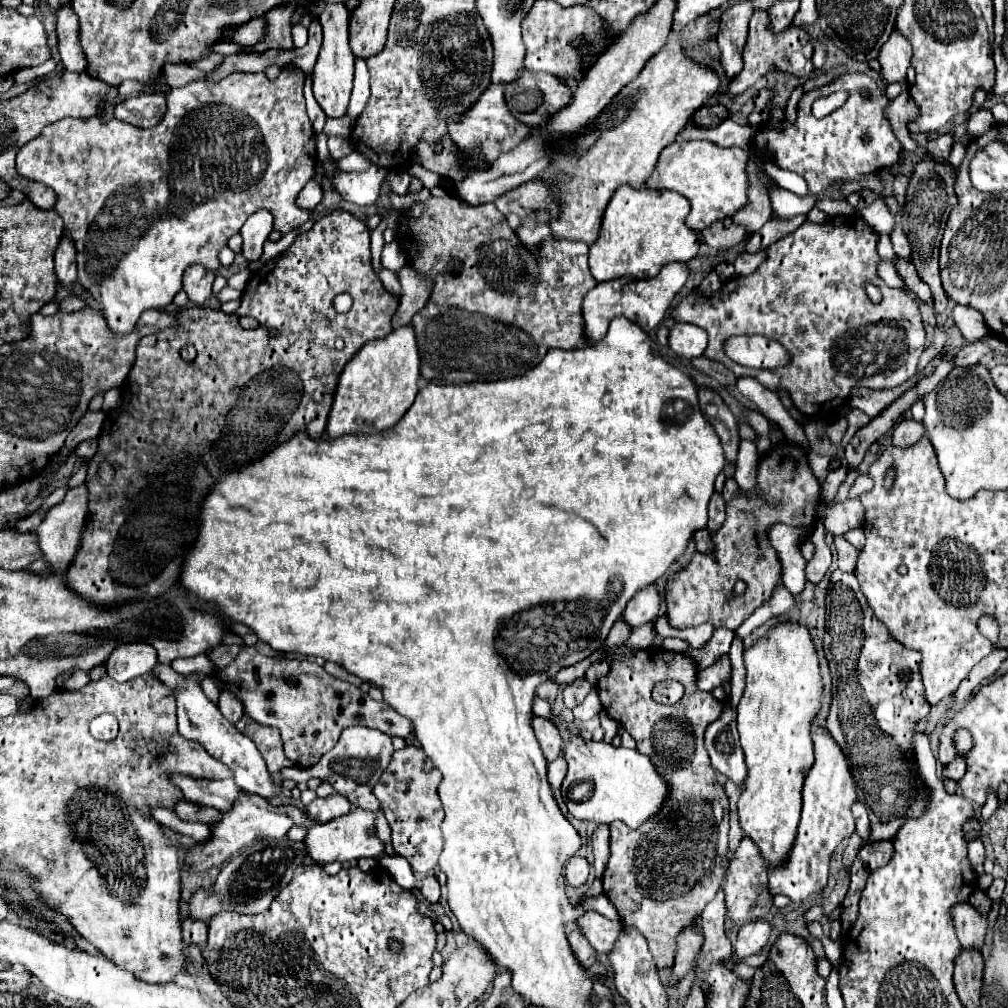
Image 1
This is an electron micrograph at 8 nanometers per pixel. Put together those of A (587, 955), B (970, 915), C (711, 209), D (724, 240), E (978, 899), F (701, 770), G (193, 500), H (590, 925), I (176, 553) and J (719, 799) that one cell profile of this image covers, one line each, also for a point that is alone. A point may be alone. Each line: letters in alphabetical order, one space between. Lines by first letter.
A
B
C
D
E
F J
G I
H

